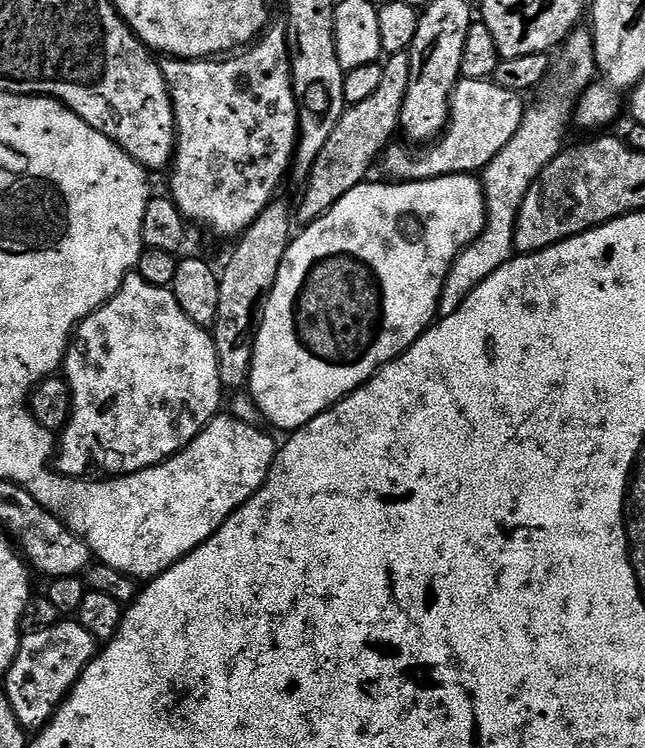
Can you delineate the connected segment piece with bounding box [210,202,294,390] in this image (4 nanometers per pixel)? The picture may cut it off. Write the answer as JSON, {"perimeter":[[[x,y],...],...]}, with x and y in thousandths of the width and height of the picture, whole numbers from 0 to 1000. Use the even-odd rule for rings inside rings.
{"perimeter":[[[423,270],[412,281],[406,281],[406,286],[400,286],[397,295],[364,322],[366,333],[355,340],[353,349],[347,353],[347,364],[344,358],[340,365],[338,420],[326,443],[338,468],[338,500],[349,520],[353,521],[372,521],[383,515],[384,491],[391,488],[391,461],[394,459],[391,448],[400,433],[400,413],[408,408],[416,392],[422,389],[425,377],[431,372],[431,361],[437,356],[437,345],[456,316],[456,309],[453,310],[453,305],[456,306],[454,285],[450,278],[434,271]]]}

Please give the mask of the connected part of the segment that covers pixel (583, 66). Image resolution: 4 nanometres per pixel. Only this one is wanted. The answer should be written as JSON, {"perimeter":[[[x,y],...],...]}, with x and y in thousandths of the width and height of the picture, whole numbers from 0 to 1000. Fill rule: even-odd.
{"perimeter":[[[916,36],[891,37],[874,52],[868,72],[868,87],[864,91],[860,87],[859,100],[848,114],[850,124],[826,144],[823,140],[814,148],[803,179],[797,179],[797,184],[791,184],[791,190],[784,190],[784,195],[778,195],[775,205],[747,227],[750,275],[757,281],[757,293],[750,295],[743,318],[707,341],[698,366],[688,374],[679,413],[684,424],[704,420],[704,414],[710,414],[710,409],[716,409],[716,404],[722,404],[730,390],[753,377],[766,361],[795,346],[797,307],[809,270],[834,233],[840,233],[840,227],[847,227],[851,217],[876,197],[874,180],[881,176],[881,166],[884,171],[888,164],[895,132],[921,107],[924,68],[918,60]]]}

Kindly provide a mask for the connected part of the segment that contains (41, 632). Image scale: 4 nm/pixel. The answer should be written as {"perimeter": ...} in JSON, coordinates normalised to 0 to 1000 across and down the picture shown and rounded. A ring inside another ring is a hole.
{"perimeter":[[[95,826],[84,837],[37,845],[22,885],[3,909],[3,924],[12,929],[16,944],[22,944],[31,969],[40,976],[60,976],[74,969],[87,948],[121,912],[130,892],[150,876],[150,856],[118,826]]]}

